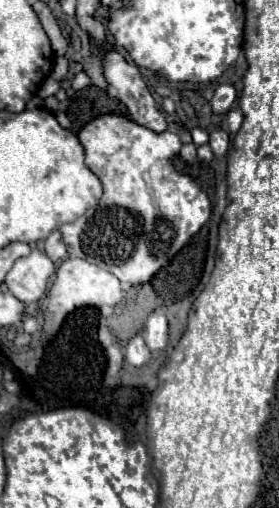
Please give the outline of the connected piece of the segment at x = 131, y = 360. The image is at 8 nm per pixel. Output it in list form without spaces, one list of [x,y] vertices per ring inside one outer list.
[[[135,335],[127,345],[125,345],[125,361],[133,367],[141,367],[151,359],[151,351],[147,349],[145,341],[141,335]]]

